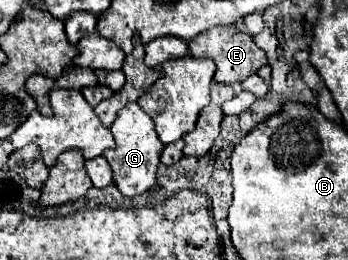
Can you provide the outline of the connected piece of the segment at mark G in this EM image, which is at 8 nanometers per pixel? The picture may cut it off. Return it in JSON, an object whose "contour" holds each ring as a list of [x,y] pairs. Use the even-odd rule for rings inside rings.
{"contour":[[[130,103],[124,109],[120,109],[110,131],[116,139],[116,147],[108,149],[104,153],[104,157],[108,159],[108,163],[114,171],[116,187],[126,197],[144,193],[146,189],[150,189],[156,183],[156,169],[160,163],[160,151],[164,147],[156,135],[154,121],[150,121],[150,117],[146,117],[146,113],[142,111],[142,107],[138,103]]]}

